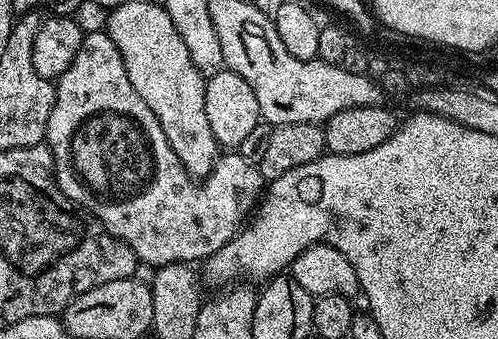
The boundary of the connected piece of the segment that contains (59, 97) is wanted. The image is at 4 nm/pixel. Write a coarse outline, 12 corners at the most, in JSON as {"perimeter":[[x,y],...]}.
{"perimeter":[[85,34],[44,144],[75,206],[150,267],[205,262],[264,193],[223,152],[199,181]]}

